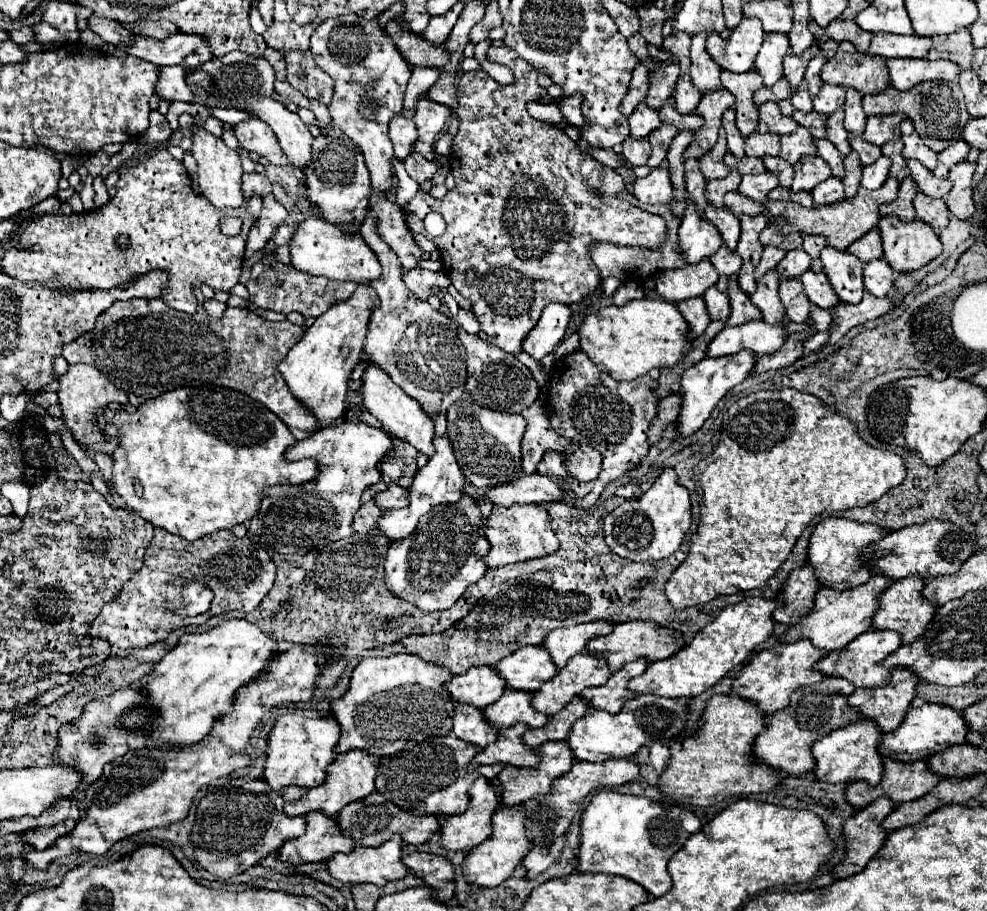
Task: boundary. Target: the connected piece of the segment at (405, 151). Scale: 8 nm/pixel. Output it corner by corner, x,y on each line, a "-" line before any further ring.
394,115
394,119
390,121
390,139
394,145
394,157
406,159
412,153
414,143
418,139
418,129
414,119
404,115

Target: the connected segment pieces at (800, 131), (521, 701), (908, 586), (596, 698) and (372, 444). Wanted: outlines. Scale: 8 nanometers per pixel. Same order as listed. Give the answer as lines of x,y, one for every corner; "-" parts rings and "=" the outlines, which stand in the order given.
798,125
794,133
780,137
780,157
788,163
796,163
806,155
816,155
816,143
812,135
808,135
806,127
=
508,689
496,703
486,707
486,717
494,727
510,727
514,723
528,723
530,727
544,727
550,717
532,707
534,693
=
910,575
906,579
900,579
900,581
894,581
884,593
882,593
882,599
880,599
880,611
878,615
874,615
874,629
892,629
892,631
898,631
902,635
902,643
912,643
916,641
920,635
924,635
926,631
926,625
932,621
934,617
934,611
936,611
936,605
930,603
924,595
922,595
922,589
924,589
924,577
920,575
=
636,659
632,663
626,663
620,671
616,671
606,685
602,687
588,687
586,691
580,693
580,697
584,697
592,707
596,709
606,709
610,713
620,713
624,703
634,699
636,693
632,693
628,689
628,681
632,677
638,677
646,671
648,667
648,659
=
362,421
326,427
298,441
286,451
286,457
290,461
316,459
320,463
320,473
304,485
268,487
256,519
246,521
250,537
270,545
280,555
306,555
308,551
348,537
352,531
352,517
360,509
362,493
372,483
380,481
378,465
392,449
392,439
384,429

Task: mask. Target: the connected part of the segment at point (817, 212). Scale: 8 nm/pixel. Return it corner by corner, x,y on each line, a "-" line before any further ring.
888,177
886,183
880,187
880,189
874,189
874,191
868,191
864,187
858,189
858,195
852,197
852,199
842,199
838,203
832,203
832,205
818,205
816,207
802,207
794,201
766,201
764,205
768,207
768,215
770,217
786,217
788,223
784,225
784,233
790,233
790,231
804,231
804,233
814,233
814,235
824,235
828,239
828,245
830,247
836,247
836,249
848,249
856,239
860,239
862,235
866,235
866,231
870,231
872,227
878,225
880,221
880,213
878,213
878,207
882,203
890,203
896,199
896,193
898,193
898,187
900,187
900,181
894,179
894,177

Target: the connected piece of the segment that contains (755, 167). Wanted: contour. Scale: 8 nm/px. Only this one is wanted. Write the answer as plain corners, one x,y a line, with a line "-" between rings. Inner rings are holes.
726,153
724,163
728,165
728,169
738,169
742,175
746,175
746,173
758,175
758,173
766,171
766,167
764,167
762,159
754,159
754,157
742,157
742,159
734,159
734,155
732,155
732,153

